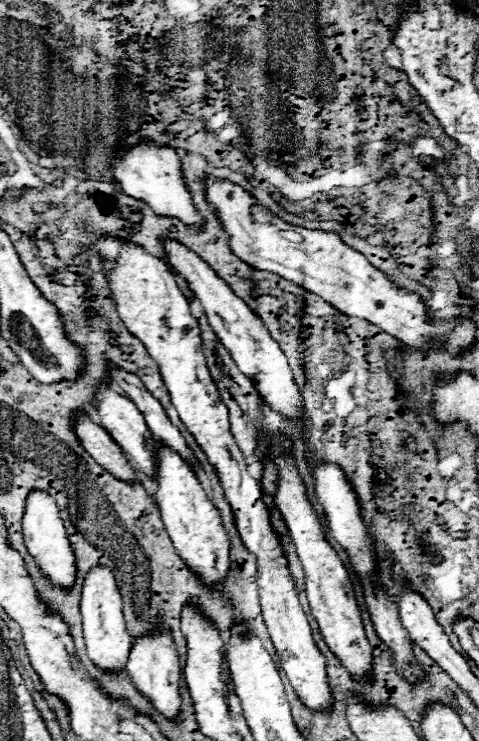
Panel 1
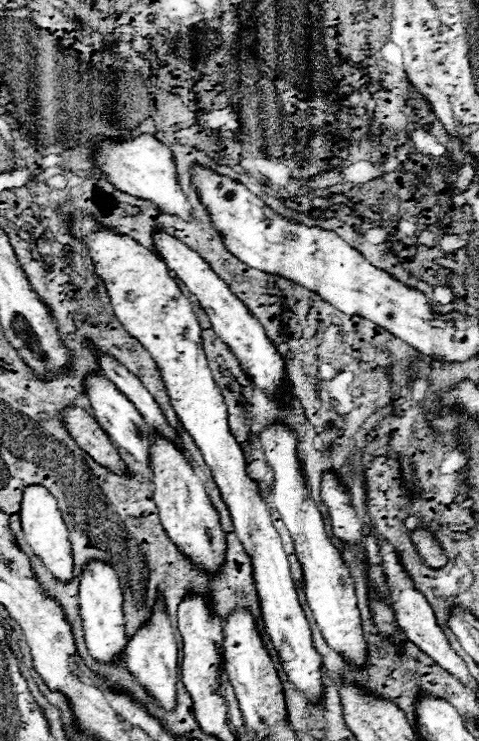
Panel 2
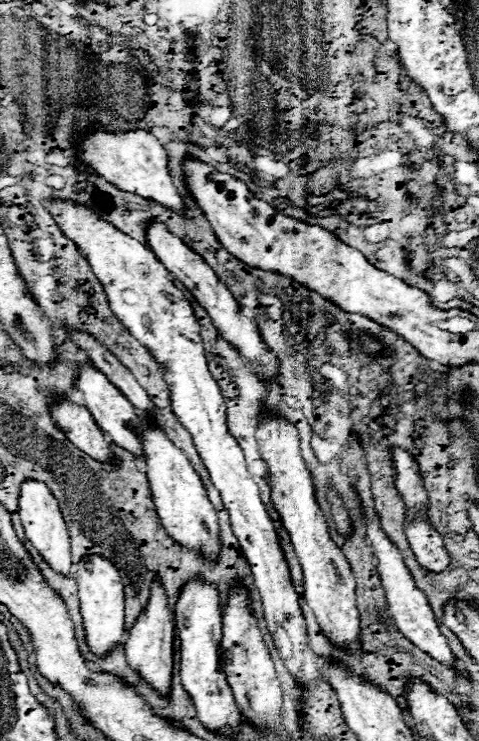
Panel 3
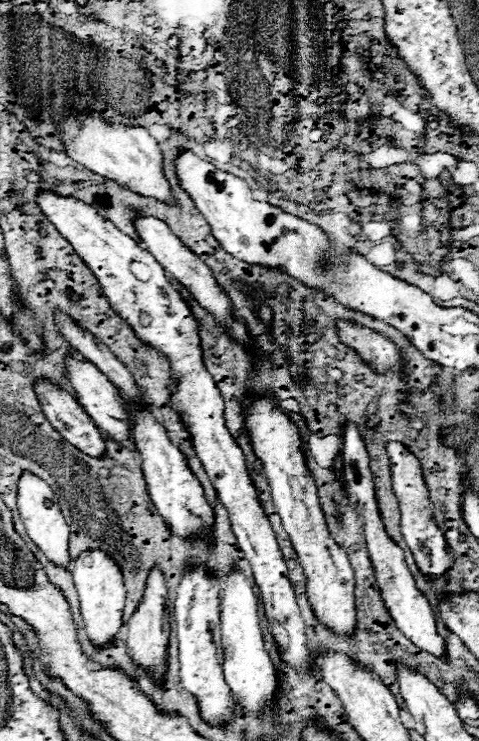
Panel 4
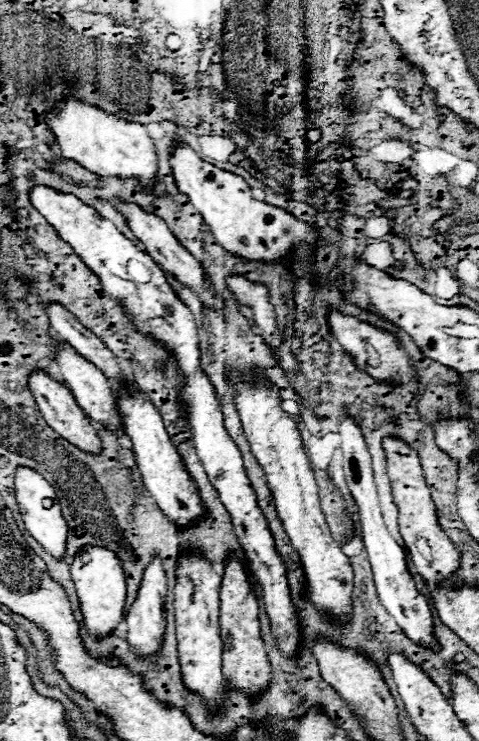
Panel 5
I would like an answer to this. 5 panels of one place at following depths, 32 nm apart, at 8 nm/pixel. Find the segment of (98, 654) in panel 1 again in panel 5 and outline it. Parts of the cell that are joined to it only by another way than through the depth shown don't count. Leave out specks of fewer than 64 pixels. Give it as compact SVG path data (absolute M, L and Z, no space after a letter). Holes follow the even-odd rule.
M84 546L72 556L70 574L80 598L80 610L88 632L108 634L110 630L116 630L126 600L126 578L118 556L104 546Z

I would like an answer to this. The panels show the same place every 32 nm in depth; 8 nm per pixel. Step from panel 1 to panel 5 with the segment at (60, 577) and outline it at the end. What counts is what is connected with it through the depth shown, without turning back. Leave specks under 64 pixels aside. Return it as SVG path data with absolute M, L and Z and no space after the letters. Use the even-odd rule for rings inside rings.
M18 466L14 474L14 486L16 486L16 502L22 514L22 520L26 524L26 530L52 554L52 556L66 556L66 536L68 526L60 512L60 502L54 492L54 488L46 482L42 474L38 474L32 468Z

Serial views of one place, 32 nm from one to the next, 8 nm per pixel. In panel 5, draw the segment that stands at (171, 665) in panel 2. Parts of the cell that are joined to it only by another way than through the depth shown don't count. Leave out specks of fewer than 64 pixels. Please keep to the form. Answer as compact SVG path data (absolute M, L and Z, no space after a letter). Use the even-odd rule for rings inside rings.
M154 556L148 566L144 568L142 574L142 582L138 588L138 596L132 604L132 610L126 616L126 626L128 626L128 634L126 640L132 644L136 654L150 654L154 650L158 650L158 642L162 638L164 632L164 624L166 624L166 612L164 612L164 602L166 602L166 572L162 566L160 556Z

